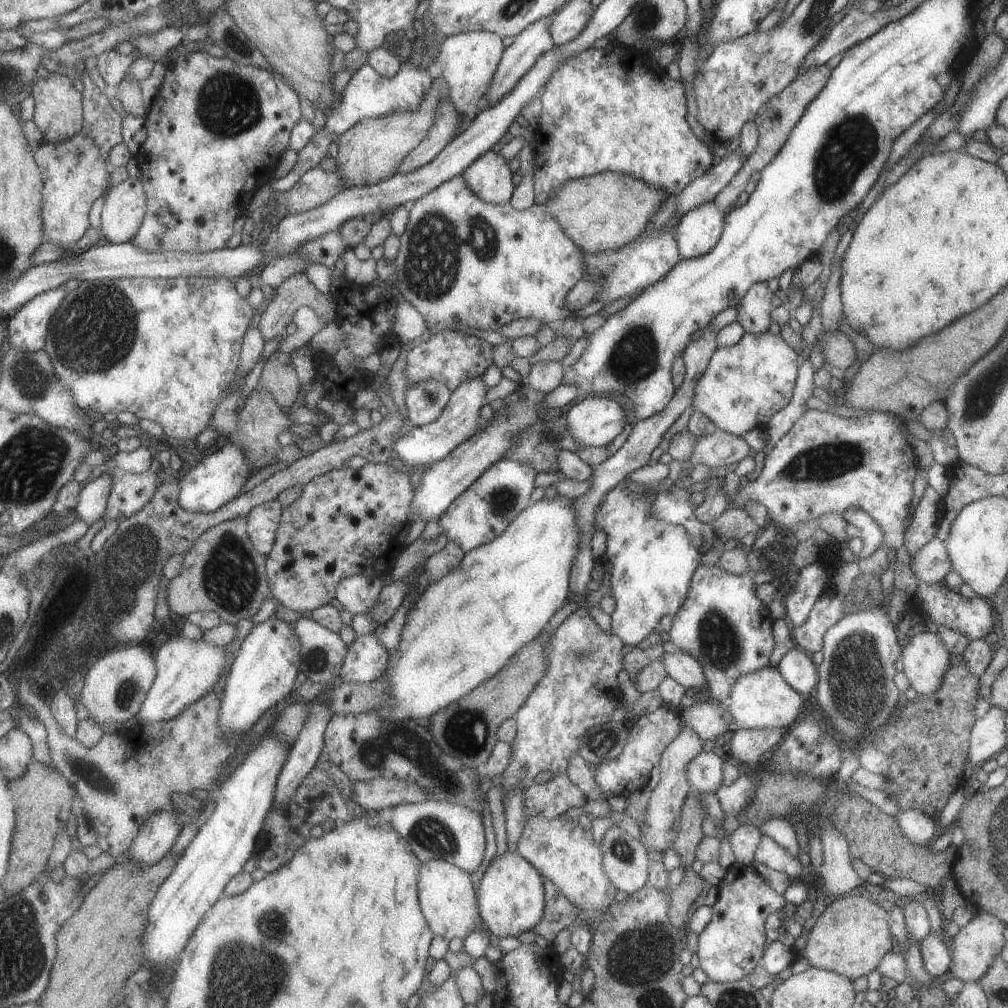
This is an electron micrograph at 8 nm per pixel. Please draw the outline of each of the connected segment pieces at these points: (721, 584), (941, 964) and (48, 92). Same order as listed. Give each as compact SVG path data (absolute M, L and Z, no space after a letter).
M717 564L699 565L690 578L687 596L683 599L680 609L671 617L670 630L667 632L669 640L679 648L680 652L687 653L699 662L706 678L710 700L722 706L728 703L728 696L735 679L767 667L774 649L769 609L755 595L756 584L753 577L759 572L761 571L755 572L749 568L743 574L734 575L721 570Z
M929 931L928 935L920 940L920 955L922 956L925 970L932 976L938 977L950 968L952 954L943 939L935 932Z
M49 73L47 79L39 78L32 87L36 100L34 122L43 139L51 142L64 141L75 136L84 128L84 94L78 92L73 78L57 73Z

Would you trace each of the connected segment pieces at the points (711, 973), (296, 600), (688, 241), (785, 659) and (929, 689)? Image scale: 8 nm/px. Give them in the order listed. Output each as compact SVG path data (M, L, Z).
M733 864L726 869L724 877L717 886L716 901L711 907L712 915L709 923L698 934L698 967L705 972L709 981L727 982L738 981L745 978L753 968L760 964L765 944L765 917L776 911L779 912L786 900L782 894L773 891L759 877L759 873L752 865Z
M367 461L358 469L353 469L349 466L339 467L338 469L327 471L306 482L302 486L300 495L289 504L289 506L282 507L280 521L274 534L273 546L266 556L265 572L268 578L270 596L278 600L281 606L285 606L285 608L289 610L307 612L307 610L312 611L320 606L334 603L335 589L342 578L353 575L367 575L368 577L381 576L381 578L389 576L390 570L394 565L394 560L406 546L405 537L412 523L410 515L412 514L413 493L414 490L411 487L411 482L409 482L407 474L393 467L389 462L372 463Z
M713 200L697 205L694 209L681 215L673 230L681 258L700 257L702 254L709 252L721 236L725 223L724 218L725 213L717 208Z
M792 648L786 652L778 662L776 669L783 680L798 693L807 698L809 692L815 688L818 674L811 658L801 652L799 648Z
M930 628L914 635L900 650L903 670L910 686L919 695L933 694L946 673L950 652Z

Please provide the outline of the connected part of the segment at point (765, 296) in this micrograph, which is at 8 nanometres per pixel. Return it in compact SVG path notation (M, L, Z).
M767 281L754 282L736 306L736 320L745 333L762 333L769 326L772 292L766 285Z

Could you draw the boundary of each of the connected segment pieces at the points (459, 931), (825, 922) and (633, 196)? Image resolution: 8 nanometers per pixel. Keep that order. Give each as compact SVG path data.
M428 860L419 865L416 885L420 911L434 936L441 936L448 941L455 937L463 940L475 929L490 935L480 919L475 890L468 872L444 860Z
M844 895L832 899L830 904L816 917L816 922L810 930L805 946L796 951L797 957L804 958L809 967L827 969L847 977L852 981L859 976L867 976L869 972L877 968L878 962L885 953L895 949L895 942L890 935L887 924L888 914L881 909L872 897Z
M601 171L569 179L553 194L549 193L541 206L581 252L591 254L615 250L633 241L665 197L664 192L641 179L615 171Z

